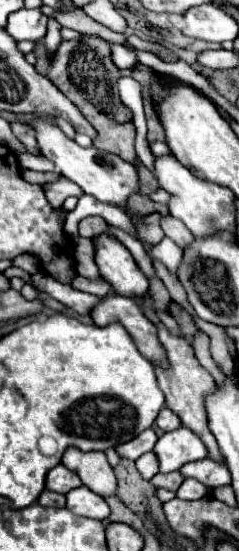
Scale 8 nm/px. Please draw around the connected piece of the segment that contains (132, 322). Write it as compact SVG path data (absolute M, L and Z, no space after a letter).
M120 294L106 296L90 316L96 326L108 326L114 322L122 324L136 340L136 346L144 358L160 364L164 370L168 368L164 346L158 340L158 328L144 316L132 298L124 298Z

